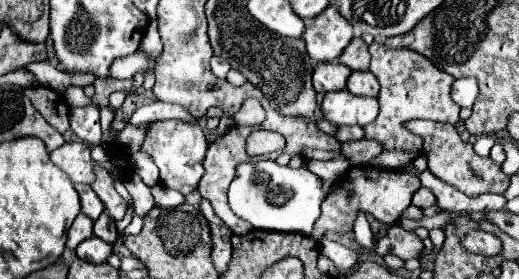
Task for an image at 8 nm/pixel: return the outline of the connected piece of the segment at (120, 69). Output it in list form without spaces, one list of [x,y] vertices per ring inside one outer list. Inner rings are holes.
[[[139,49],[131,55],[116,59],[109,70],[109,75],[117,79],[130,79],[133,78],[135,73],[147,69],[149,67],[149,59],[142,52],[140,54]],[[138,62],[146,62],[138,63]],[[133,65],[133,66],[132,66]]]

